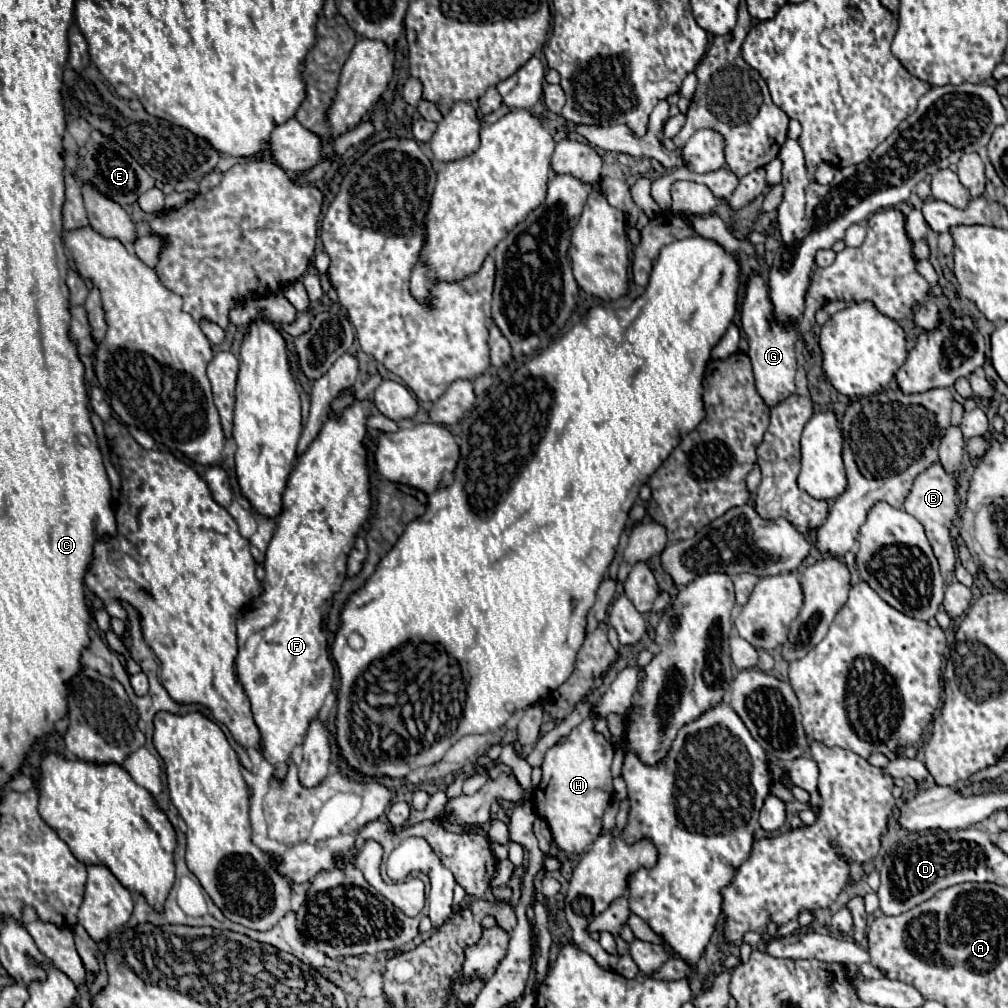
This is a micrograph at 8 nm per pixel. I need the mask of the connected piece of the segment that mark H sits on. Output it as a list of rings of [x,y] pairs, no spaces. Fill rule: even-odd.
[[[586,717],[564,743],[550,747],[542,763],[542,781],[534,789],[532,803],[536,813],[546,819],[554,843],[570,855],[582,855],[602,833],[602,815],[612,799],[610,763],[614,757],[612,743],[594,729],[594,719]]]

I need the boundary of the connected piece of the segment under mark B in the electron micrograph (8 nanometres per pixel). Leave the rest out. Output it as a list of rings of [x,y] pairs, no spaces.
[[[934,463],[932,467],[928,467],[924,473],[920,473],[912,485],[910,495],[906,497],[904,509],[916,517],[924,531],[926,537],[932,545],[932,551],[940,563],[940,571],[944,577],[948,577],[950,573],[954,573],[954,563],[956,563],[956,549],[952,545],[952,537],[950,537],[950,527],[954,525],[954,521],[958,519],[958,511],[960,511],[960,499],[956,495],[956,473],[948,475],[940,463]]]

